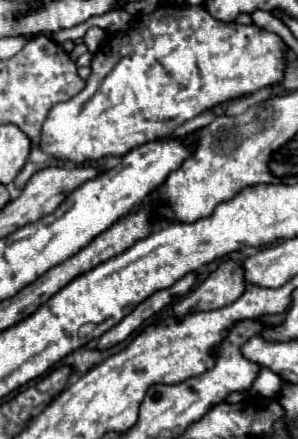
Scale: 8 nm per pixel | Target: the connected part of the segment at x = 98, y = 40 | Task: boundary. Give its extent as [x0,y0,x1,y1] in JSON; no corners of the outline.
[84,26,106,52]

